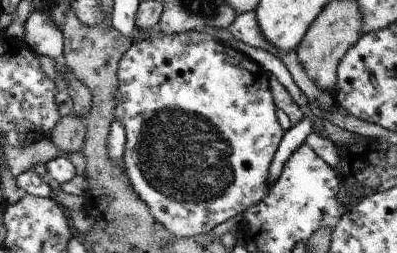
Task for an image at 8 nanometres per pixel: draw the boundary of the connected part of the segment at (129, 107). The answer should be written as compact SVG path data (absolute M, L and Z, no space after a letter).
M204 30L187 31L168 35L156 31L149 38L133 42L129 50L118 62L118 91L116 94L118 103L115 107L115 119L119 119L126 132L123 170L127 175L130 185L135 189L136 195L149 207L150 215L157 224L164 226L176 237L194 237L207 234L217 224L233 218L239 212L246 211L249 206L254 206L269 194L270 168L278 152L277 146L281 146L283 128L275 116L275 102L269 90L269 76L261 70L259 63L249 55L237 50L235 47L218 40L205 33Z

